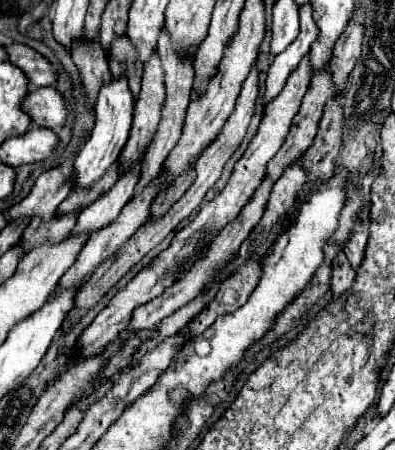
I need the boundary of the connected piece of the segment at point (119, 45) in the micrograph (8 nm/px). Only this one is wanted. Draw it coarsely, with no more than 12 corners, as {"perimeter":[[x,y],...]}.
{"perimeter":[[128,34],[116,36],[110,52],[112,74],[130,74],[134,98],[142,64]]}

